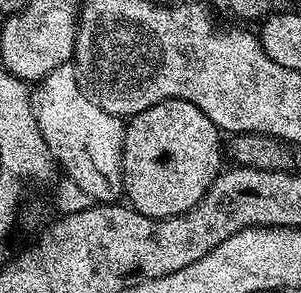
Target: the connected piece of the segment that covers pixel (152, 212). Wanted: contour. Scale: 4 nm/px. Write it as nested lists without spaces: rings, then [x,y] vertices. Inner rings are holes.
[[[161,100],[129,117],[122,133],[122,190],[129,207],[154,220],[184,216],[204,198],[224,167],[224,136],[192,102]]]

